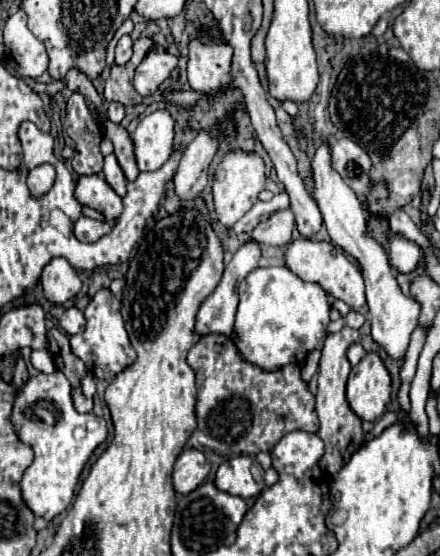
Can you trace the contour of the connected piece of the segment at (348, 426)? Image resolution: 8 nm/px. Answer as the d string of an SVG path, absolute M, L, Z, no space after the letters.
M342 328L336 334L330 334L324 342L322 348L322 358L320 358L320 374L318 374L318 392L316 392L316 414L320 418L320 430L318 436L324 440L324 454L320 458L320 468L326 474L338 472L346 460L364 444L364 430L362 430L362 420L352 412L348 400L346 400L346 382L350 374L350 362L346 358L346 350L350 344L358 340L358 330L354 328Z

